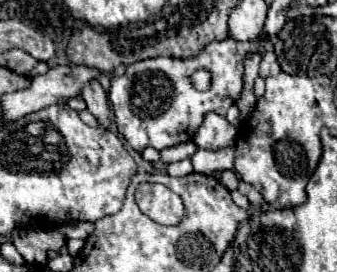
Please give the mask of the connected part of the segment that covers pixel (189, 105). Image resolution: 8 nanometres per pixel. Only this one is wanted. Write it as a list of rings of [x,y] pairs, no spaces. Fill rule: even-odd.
[[[260,33],[256,39],[244,43],[232,37],[226,37],[224,41],[212,41],[196,57],[188,59],[152,57],[128,65],[124,75],[112,77],[112,87],[108,91],[120,135],[134,151],[142,151],[146,147],[160,151],[192,141],[208,113],[218,113],[224,117],[228,107],[240,99],[244,89],[244,59],[248,53],[264,55],[272,49],[274,37]],[[202,67],[212,71],[212,87],[208,91],[194,89],[190,81],[190,75]]]

